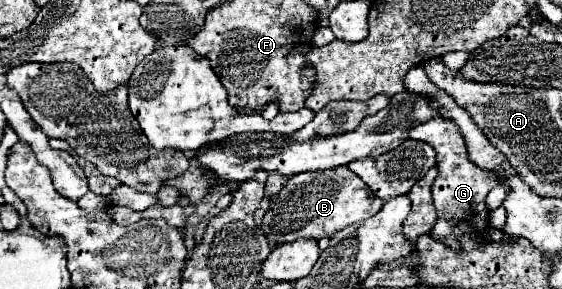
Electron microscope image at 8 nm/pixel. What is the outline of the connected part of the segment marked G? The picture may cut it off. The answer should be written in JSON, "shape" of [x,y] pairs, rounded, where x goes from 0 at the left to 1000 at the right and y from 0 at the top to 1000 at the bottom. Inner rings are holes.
{"shape":[[[763,415],[756,429],[742,429],[742,443],[731,443],[728,457],[731,484],[760,491],[778,526],[778,616],[770,630],[770,699],[778,720],[778,775],[770,782],[767,810],[770,824],[806,851],[820,858],[817,824],[824,810],[835,810],[849,824],[849,837],[863,830],[863,789],[870,789],[870,727],[863,720],[863,678],[874,651],[888,637],[884,609],[870,609],[867,595],[856,595],[827,526],[827,484],[820,484],[820,464],[813,457],[813,429],[802,429],[802,415]]]}

